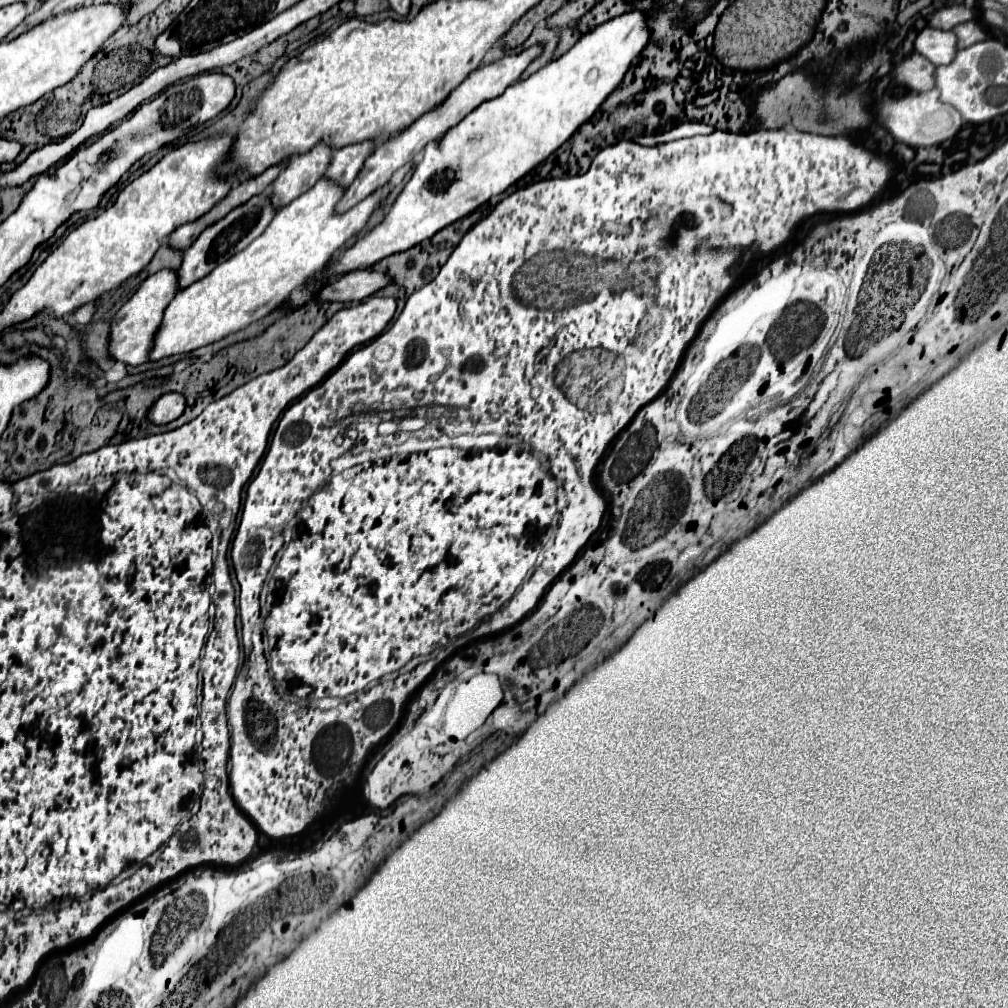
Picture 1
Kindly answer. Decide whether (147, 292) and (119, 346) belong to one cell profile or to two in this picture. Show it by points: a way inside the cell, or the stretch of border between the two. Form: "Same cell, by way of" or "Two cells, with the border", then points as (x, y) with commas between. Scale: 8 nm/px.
Same cell, by way of (142, 302), (130, 340)

